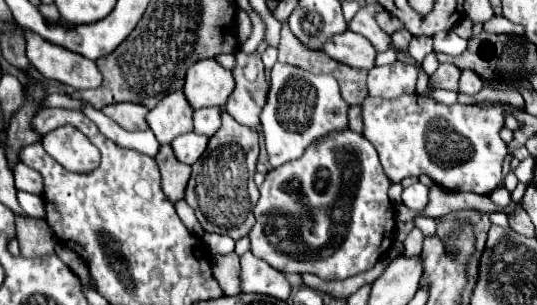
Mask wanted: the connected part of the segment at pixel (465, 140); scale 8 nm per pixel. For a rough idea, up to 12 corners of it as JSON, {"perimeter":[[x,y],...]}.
{"perimeter":[[425,95],[363,101],[393,183],[429,175],[489,195],[503,181],[501,109]]}

